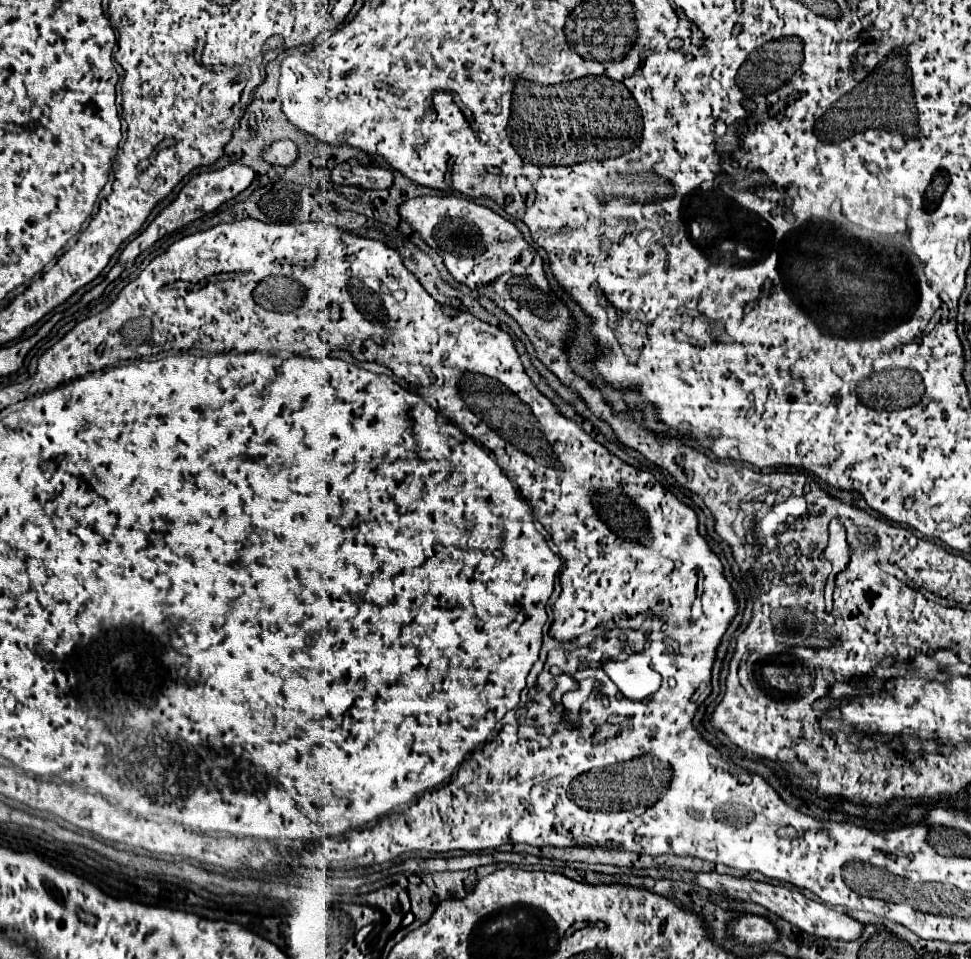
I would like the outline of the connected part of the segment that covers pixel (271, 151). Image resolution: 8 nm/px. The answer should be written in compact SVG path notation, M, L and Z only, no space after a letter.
M288 139L272 143L264 153L264 159L272 165L292 165L297 158L298 147L294 141L288 141Z

